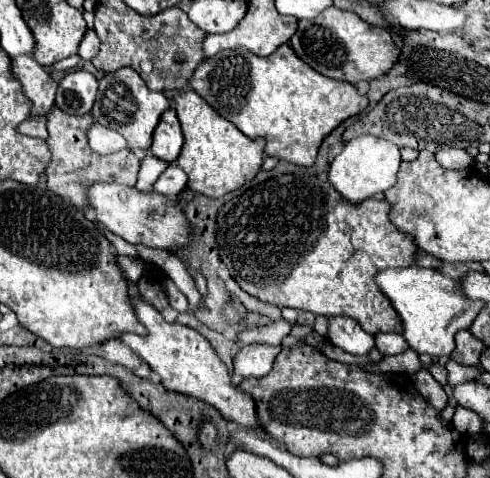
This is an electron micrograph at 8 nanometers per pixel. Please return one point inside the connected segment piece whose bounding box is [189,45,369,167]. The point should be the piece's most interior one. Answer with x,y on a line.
279,97

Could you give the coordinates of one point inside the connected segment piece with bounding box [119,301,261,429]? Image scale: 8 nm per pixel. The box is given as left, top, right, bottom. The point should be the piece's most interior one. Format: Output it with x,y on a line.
187,363

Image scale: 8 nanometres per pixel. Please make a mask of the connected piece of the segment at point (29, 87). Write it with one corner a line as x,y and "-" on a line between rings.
19,55
11,59
11,77
23,87
23,93
33,103
29,117
45,117
55,105
57,81
33,57

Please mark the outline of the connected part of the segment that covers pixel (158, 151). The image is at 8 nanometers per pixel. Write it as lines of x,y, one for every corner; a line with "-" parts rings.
167,109
159,119
159,125
155,127
151,153
163,161
173,163
181,153
181,145
183,145
181,123
175,115
175,109

